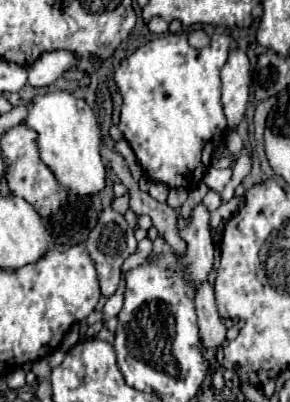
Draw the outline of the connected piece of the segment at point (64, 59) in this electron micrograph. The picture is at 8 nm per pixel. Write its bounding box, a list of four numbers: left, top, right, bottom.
[28,50,77,88]

